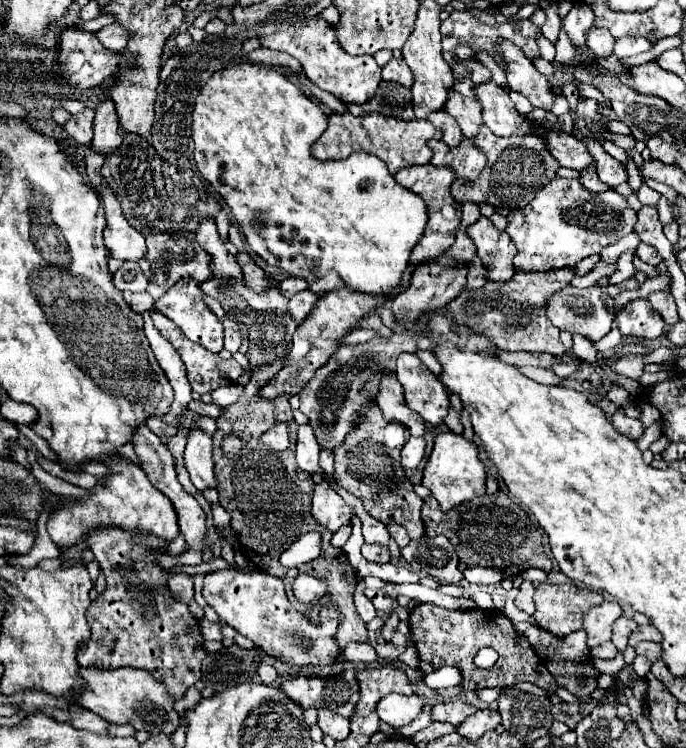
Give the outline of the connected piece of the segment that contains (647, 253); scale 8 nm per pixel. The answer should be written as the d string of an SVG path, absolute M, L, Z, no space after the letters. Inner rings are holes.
M641 242L637 247L637 256L639 256L643 262L647 262L647 264L654 267L657 267L658 264L662 262L662 258L655 248L643 242Z

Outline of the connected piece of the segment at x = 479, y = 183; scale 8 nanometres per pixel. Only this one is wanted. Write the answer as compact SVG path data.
M481 128L479 138L473 140L473 144L487 156L487 166L483 168L481 176L473 184L461 184L461 180L455 180L451 184L451 196L453 200L463 206L467 202L473 204L489 204L493 208L519 208L525 206L533 192L541 188L541 184L547 184L555 178L555 172L559 164L545 152L545 140L533 132L533 136L511 136L511 138L497 138L489 128Z

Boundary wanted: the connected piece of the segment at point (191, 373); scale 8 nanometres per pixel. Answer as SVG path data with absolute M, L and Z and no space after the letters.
M156 310L151 311L151 318L161 336L167 338L167 340L175 346L175 350L179 352L179 356L181 356L181 360L183 360L183 364L185 364L185 368L187 368L187 380L189 380L193 392L197 392L197 394L207 394L207 392L213 392L213 390L219 388L219 386L237 384L237 378L243 374L243 368L241 368L233 358L231 358L231 360L223 360L223 358L219 358L217 354L211 354L209 350L201 348L199 344L193 344L189 338L183 336L183 332L181 332L173 321Z

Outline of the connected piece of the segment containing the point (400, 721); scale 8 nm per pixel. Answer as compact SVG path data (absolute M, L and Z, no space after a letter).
M389 694L377 704L377 714L381 722L391 724L395 730L411 724L421 712L425 702L419 696L397 696Z

